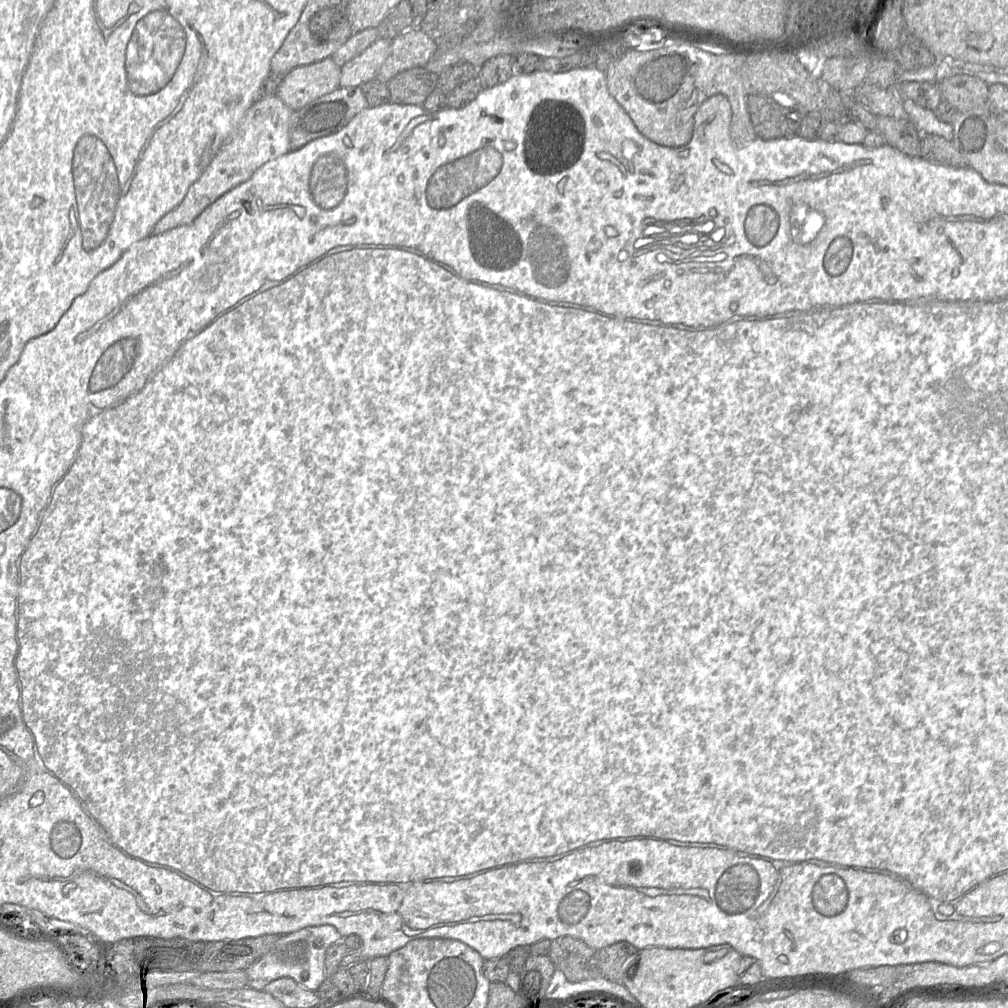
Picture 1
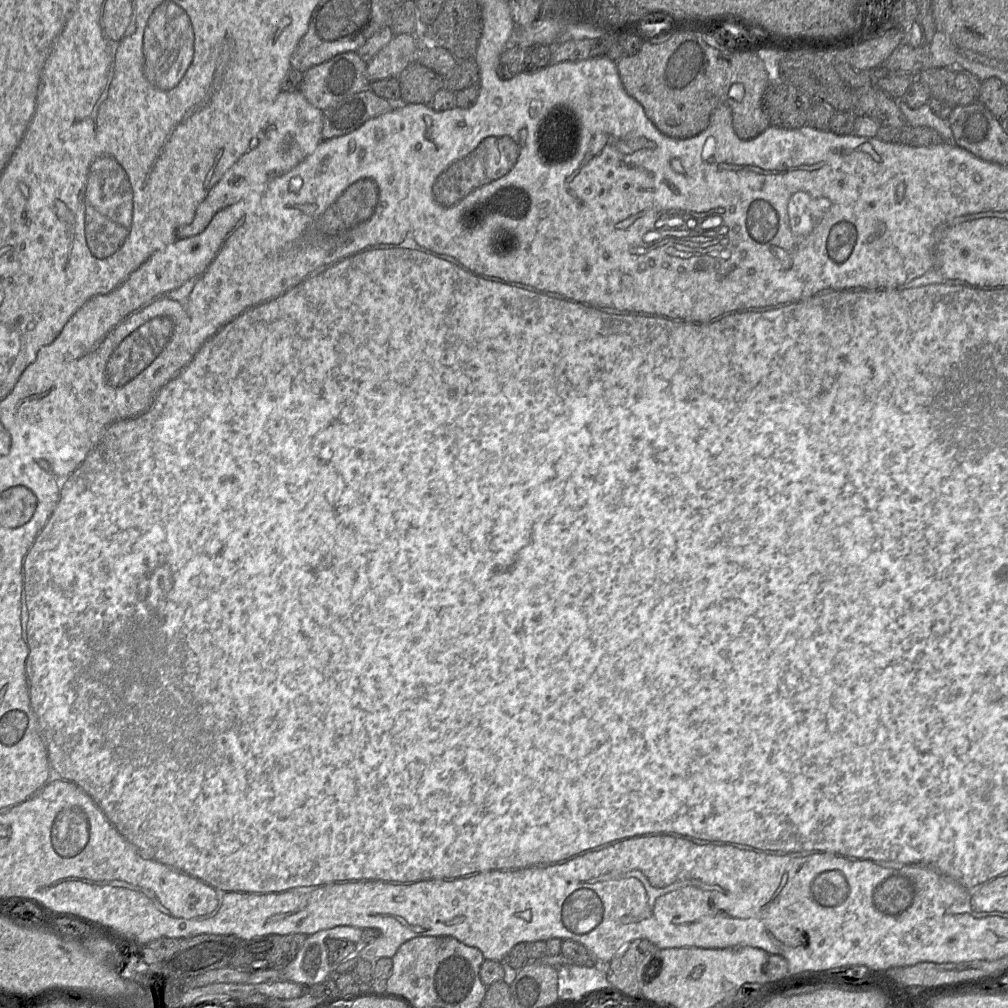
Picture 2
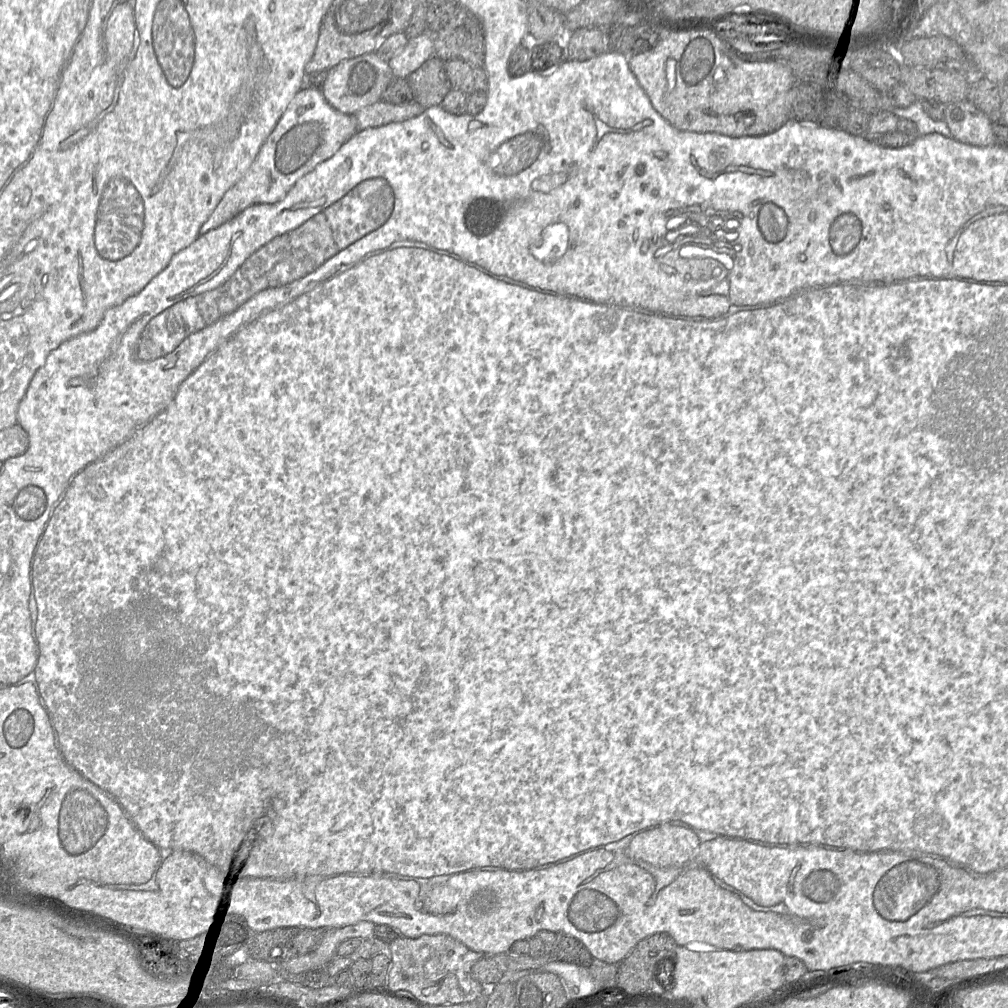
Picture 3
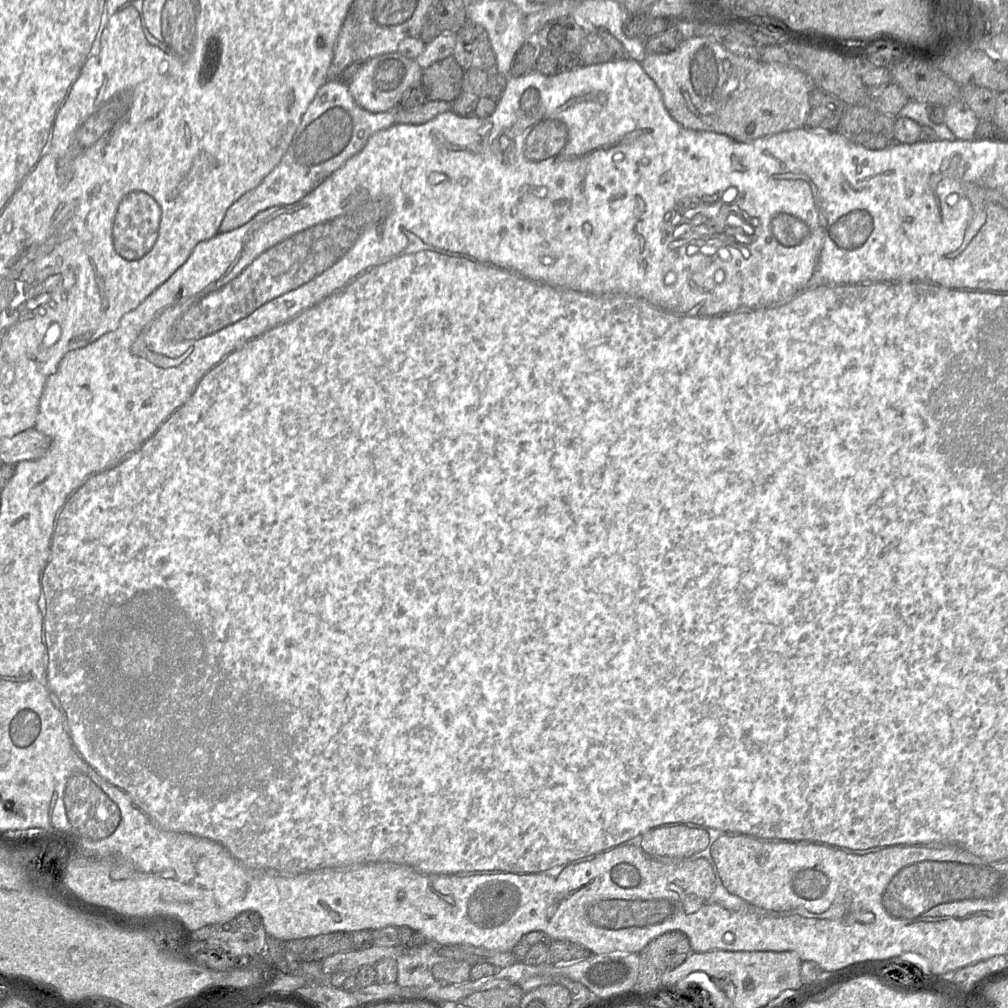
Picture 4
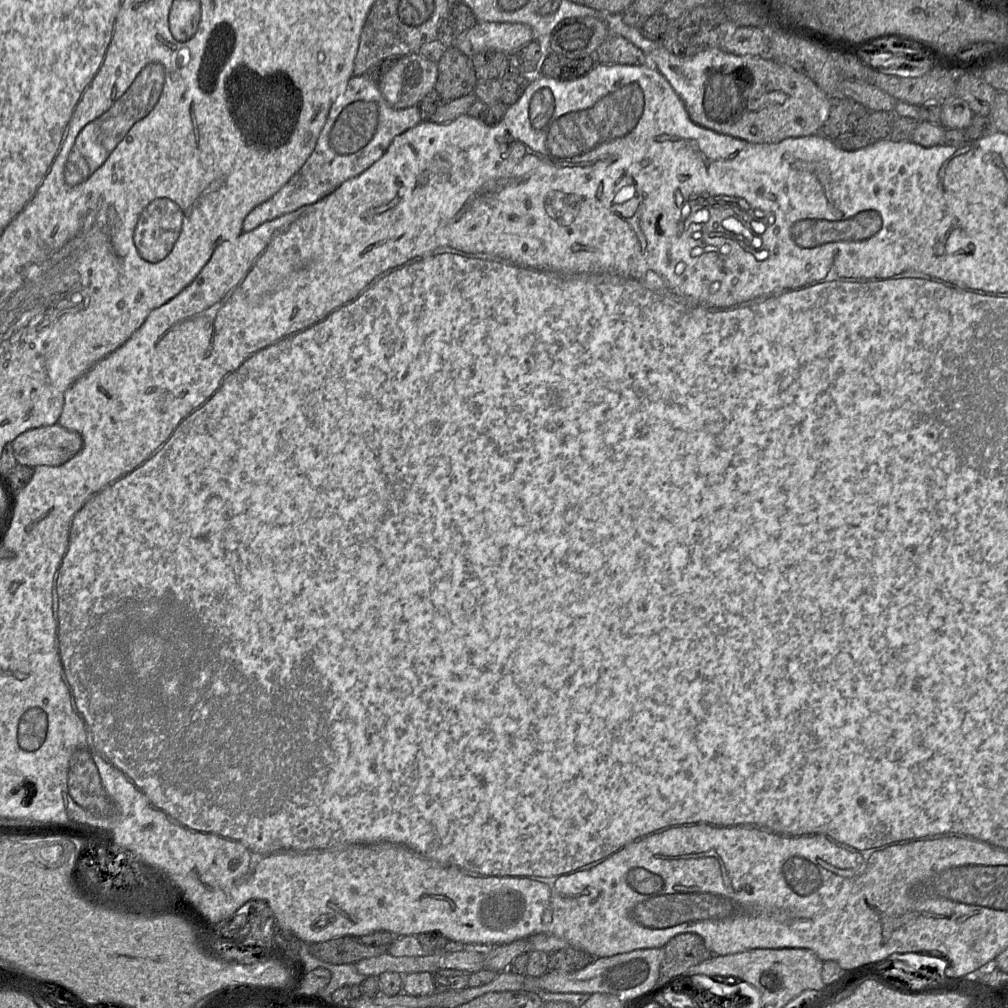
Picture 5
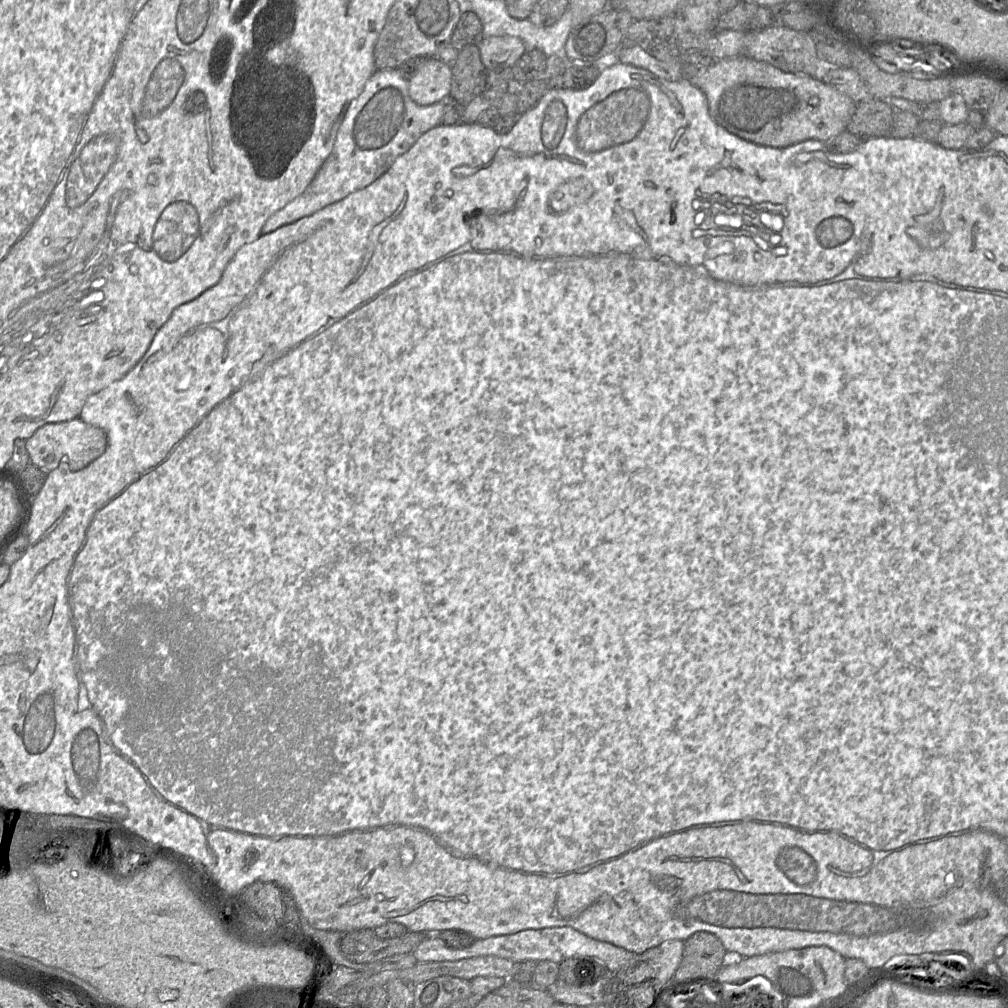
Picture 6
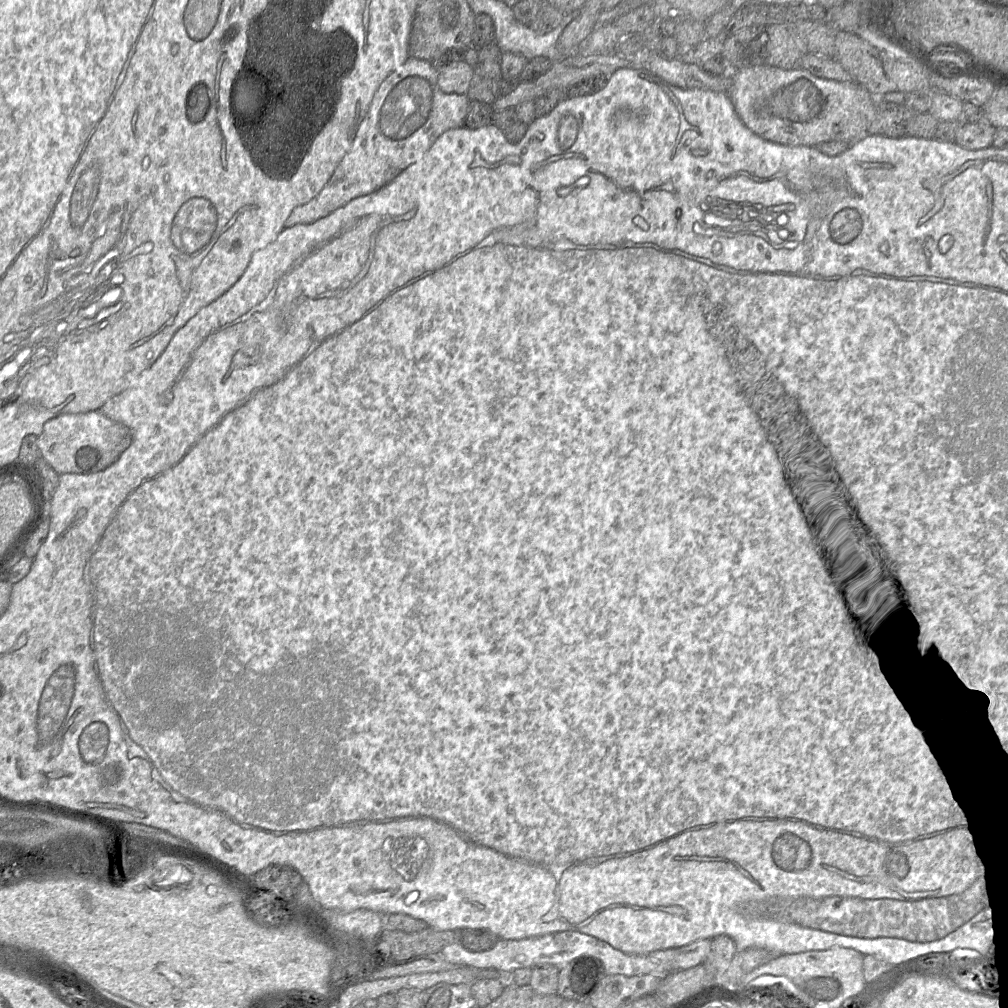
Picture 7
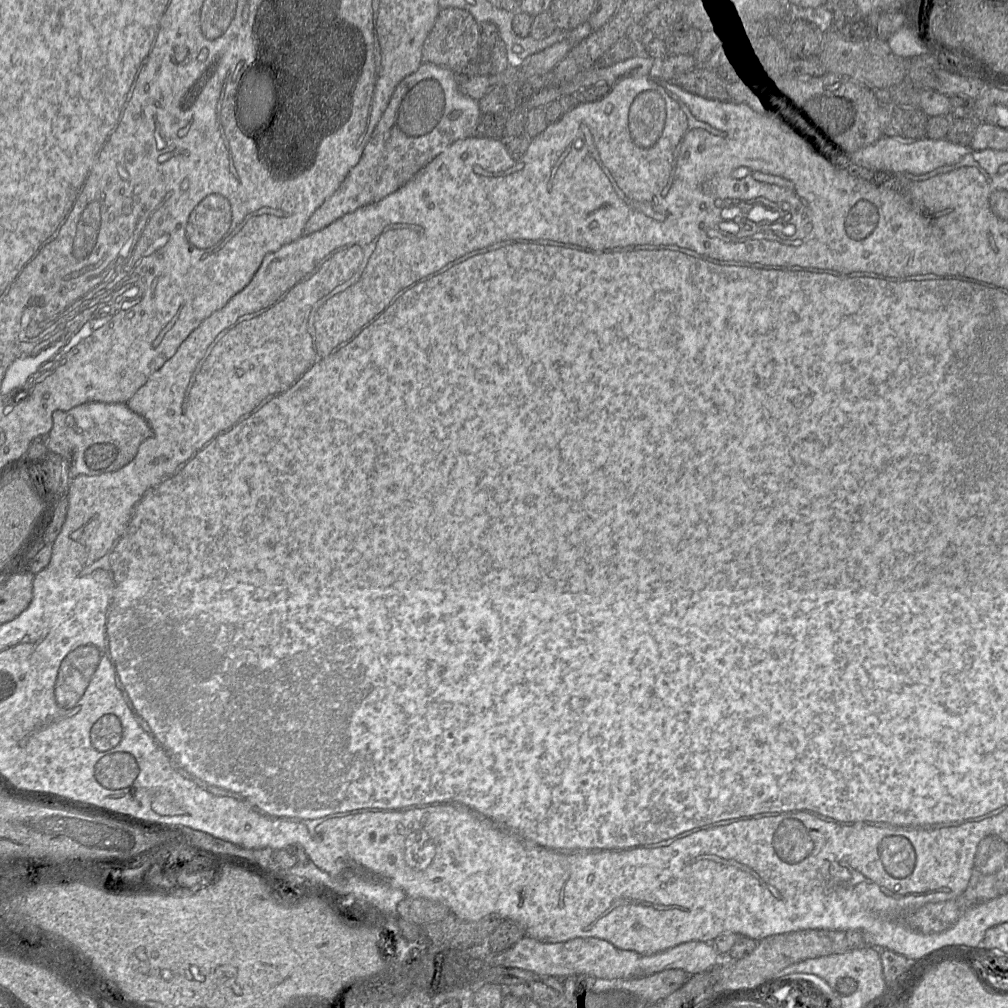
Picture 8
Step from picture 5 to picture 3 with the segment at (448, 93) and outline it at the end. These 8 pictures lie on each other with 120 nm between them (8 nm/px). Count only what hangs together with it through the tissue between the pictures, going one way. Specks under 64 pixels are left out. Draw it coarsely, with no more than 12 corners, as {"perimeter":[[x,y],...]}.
{"perimeter":[[429,58],[405,79],[413,101],[440,105],[452,89],[445,62]]}

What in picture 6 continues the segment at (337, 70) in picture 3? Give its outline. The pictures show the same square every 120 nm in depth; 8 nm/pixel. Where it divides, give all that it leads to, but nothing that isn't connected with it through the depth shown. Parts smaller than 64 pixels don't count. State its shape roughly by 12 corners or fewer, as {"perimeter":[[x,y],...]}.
{"perimeter":[[429,57],[408,73],[419,105],[450,95],[451,67]]}

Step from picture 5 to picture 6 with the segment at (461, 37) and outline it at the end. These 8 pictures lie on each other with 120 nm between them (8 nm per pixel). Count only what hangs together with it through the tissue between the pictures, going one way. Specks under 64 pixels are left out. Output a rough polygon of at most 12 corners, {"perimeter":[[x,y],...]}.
{"perimeter":[[512,36],[484,37],[478,48],[487,69],[512,68],[525,53]]}

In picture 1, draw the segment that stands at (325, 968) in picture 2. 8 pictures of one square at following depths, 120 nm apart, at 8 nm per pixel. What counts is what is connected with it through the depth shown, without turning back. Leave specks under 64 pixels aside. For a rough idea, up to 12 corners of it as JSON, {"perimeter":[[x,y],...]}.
{"perimeter":[[331,925],[281,935],[245,969],[263,990],[291,978],[315,992],[325,979],[329,946],[342,940]]}

